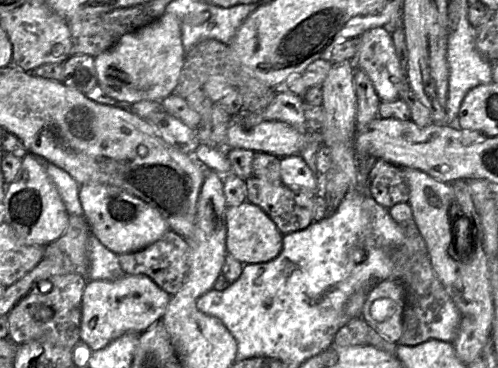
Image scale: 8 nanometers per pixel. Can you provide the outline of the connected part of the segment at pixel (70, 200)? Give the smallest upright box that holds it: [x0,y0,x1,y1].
[43,160,84,216]

